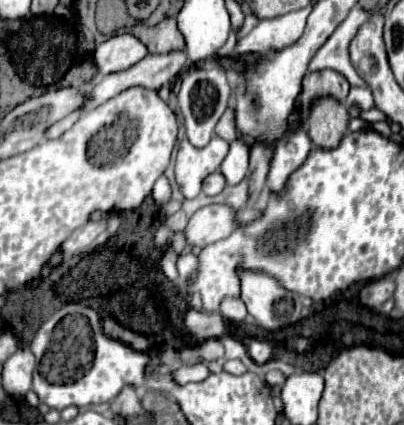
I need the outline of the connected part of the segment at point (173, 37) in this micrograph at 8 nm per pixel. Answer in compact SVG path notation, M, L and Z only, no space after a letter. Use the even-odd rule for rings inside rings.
M164 18L164 22L156 26L136 26L136 28L126 28L128 34L136 36L140 42L146 44L150 54L164 54L172 50L182 50L184 48L184 36L180 34L176 26L176 18Z

